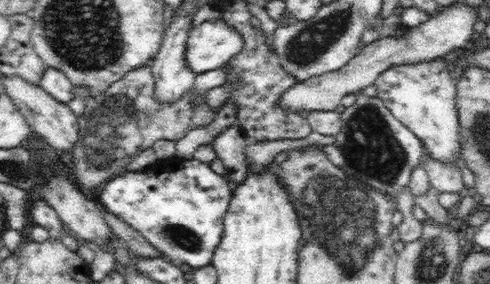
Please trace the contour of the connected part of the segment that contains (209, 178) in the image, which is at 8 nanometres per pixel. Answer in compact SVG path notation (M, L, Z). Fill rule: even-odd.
M176 157L173 163L174 166L168 166L164 170L160 168L148 172L118 174L104 183L96 201L100 204L103 213L113 214L123 220L153 247L160 249L169 258L174 258L174 261L186 262L194 268L210 265L224 233L223 218L228 208L228 201L231 199L230 186L226 178L214 174L209 163L192 158L180 162Z

